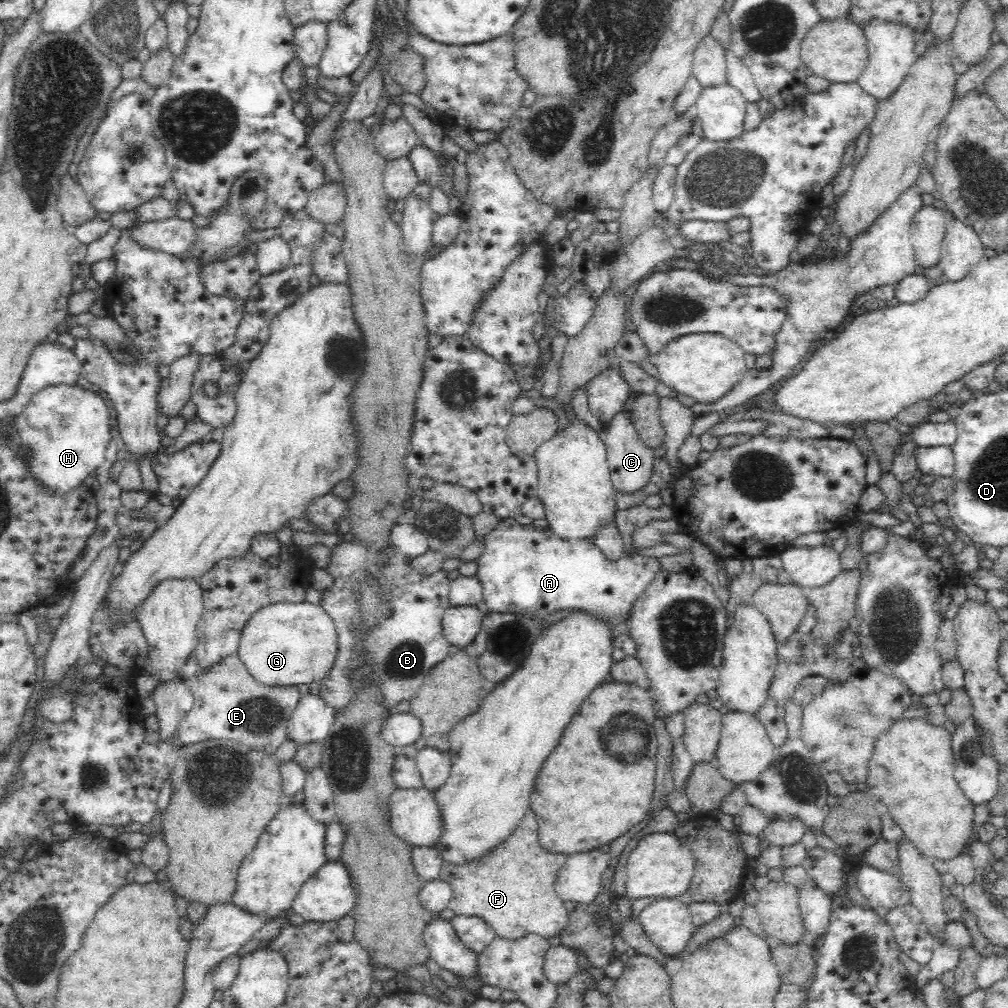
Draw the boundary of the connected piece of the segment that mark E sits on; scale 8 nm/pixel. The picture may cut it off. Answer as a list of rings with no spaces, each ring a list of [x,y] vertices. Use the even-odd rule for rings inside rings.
[[[238,655],[224,657],[207,671],[185,677],[194,696],[193,708],[180,721],[175,742],[194,744],[210,739],[235,740],[247,747],[264,751],[278,761],[276,751],[287,738],[287,722],[299,704],[297,685],[271,687],[252,678]]]

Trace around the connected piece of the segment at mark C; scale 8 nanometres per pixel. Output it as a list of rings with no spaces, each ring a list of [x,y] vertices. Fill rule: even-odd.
[[[620,410],[618,414],[612,416],[605,425],[601,439],[606,447],[607,461],[611,468],[611,481],[614,483],[614,488],[626,492],[634,492],[634,490],[644,488],[652,474],[652,462],[656,458],[656,451],[642,442],[629,412]]]

